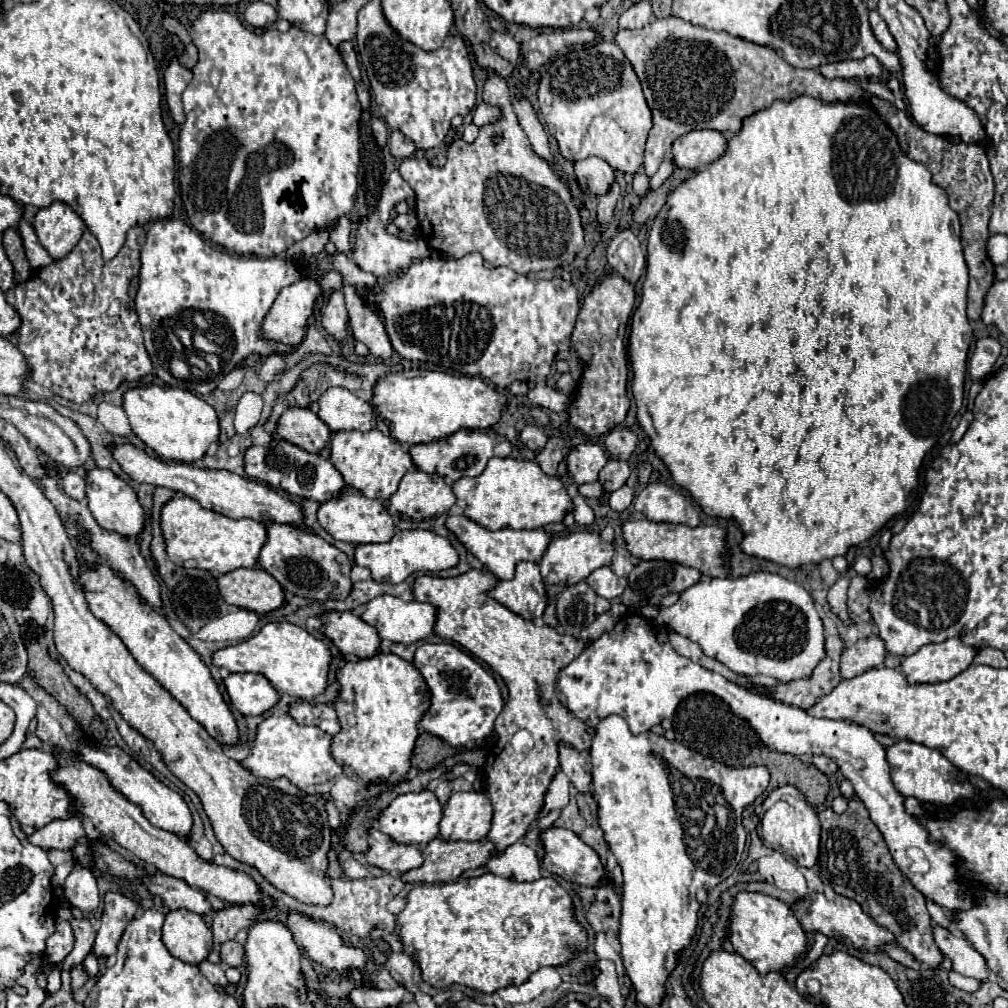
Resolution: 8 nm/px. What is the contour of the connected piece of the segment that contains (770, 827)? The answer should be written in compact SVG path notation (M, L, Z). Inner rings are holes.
M783 785L767 795L767 799L761 805L757 833L759 833L759 839L763 841L763 845L785 851L801 867L815 865L817 855L819 855L819 833L821 833L819 817L817 817L815 807L807 805L803 793L799 793L799 789L795 789L793 785Z

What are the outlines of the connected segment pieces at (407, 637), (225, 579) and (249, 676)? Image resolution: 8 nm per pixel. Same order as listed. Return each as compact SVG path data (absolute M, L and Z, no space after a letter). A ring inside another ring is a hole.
M379 595L367 601L367 609L361 613L361 619L369 623L371 627L375 627L381 639L409 645L433 633L435 607L429 603L419 603L419 601L401 601L399 597L393 597L393 595Z
M233 569L217 577L221 597L235 607L255 613L269 613L283 605L281 585L263 569Z
M231 673L223 683L233 709L243 715L263 715L279 701L277 691L259 673Z

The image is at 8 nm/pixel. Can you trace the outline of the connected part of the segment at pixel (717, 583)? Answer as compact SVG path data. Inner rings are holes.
M749 573L743 577L725 577L725 579L711 579L699 581L693 587L685 589L677 603L671 607L657 607L645 605L639 613L653 625L669 625L679 635L689 637L691 641L699 643L701 651L707 657L721 661L737 675L745 675L753 685L759 687L777 687L783 683L791 683L795 679L809 679L813 669L825 659L825 631L823 621L815 609L813 597L805 587L793 583L777 573Z

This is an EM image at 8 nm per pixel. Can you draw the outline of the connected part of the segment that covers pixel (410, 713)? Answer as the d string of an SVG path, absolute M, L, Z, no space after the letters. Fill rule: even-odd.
M379 651L377 655L367 657L367 659L347 661L343 667L337 669L337 681L341 683L341 691L335 697L335 711L337 711L341 731L335 733L331 741L333 759L337 763L341 761L343 771L353 781L357 781L359 787L365 787L377 781L385 781L391 785L399 783L411 769L411 749L415 747L415 737L419 735L417 723L429 705L429 699L425 697L427 691L423 689L421 673L413 667L413 663L401 659L399 655ZM349 715L355 717L353 725L347 721Z

